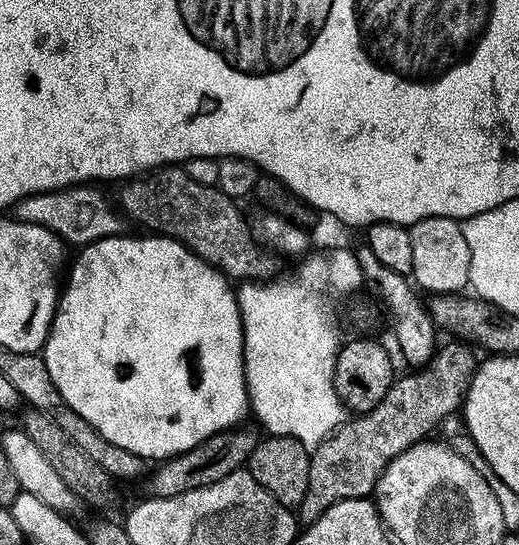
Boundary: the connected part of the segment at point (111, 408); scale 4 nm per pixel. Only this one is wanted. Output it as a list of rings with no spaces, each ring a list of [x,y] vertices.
[[[143,235],[147,237],[106,237],[94,241],[91,245],[78,250],[79,258],[71,265],[71,274],[66,274],[65,284],[59,294],[59,304],[55,306],[55,317],[51,320],[51,330],[47,343],[41,350],[43,362],[47,365],[49,375],[57,391],[85,423],[89,423],[109,443],[125,447],[144,459],[166,459],[176,457],[179,453],[197,447],[215,433],[234,429],[240,424],[243,416],[248,416],[246,375],[243,365],[243,320],[239,314],[239,299],[232,282],[220,273],[213,265],[208,265],[202,257],[192,253],[186,245],[173,237],[162,235]]]

